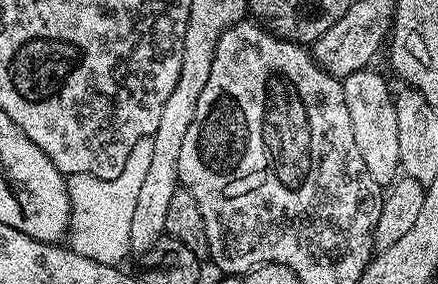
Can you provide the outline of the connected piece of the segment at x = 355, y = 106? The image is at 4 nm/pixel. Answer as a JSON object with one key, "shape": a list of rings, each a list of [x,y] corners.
{"shape":[[[376,68],[360,69],[347,75],[341,81],[343,99],[347,99],[347,112],[351,115],[351,128],[355,131],[355,143],[359,147],[359,155],[363,155],[363,163],[367,167],[371,179],[383,187],[392,186],[401,173],[401,160],[399,159],[399,123],[395,115],[395,93],[385,82],[381,73],[376,73]]]}

